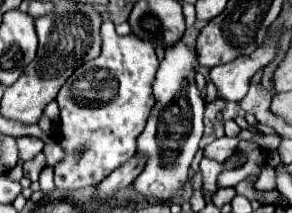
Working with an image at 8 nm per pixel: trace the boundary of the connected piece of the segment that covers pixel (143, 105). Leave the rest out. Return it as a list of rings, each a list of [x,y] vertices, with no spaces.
[[[104,22],[100,34],[102,34],[100,56],[76,68],[76,72],[66,80],[66,84],[60,88],[56,96],[56,102],[60,106],[60,132],[62,132],[58,144],[64,148],[64,158],[54,166],[54,184],[56,190],[60,190],[66,196],[80,188],[102,182],[114,168],[122,166],[136,154],[136,136],[144,130],[150,110],[154,106],[152,80],[158,66],[154,46],[138,40],[132,34],[118,36],[112,22]]]

